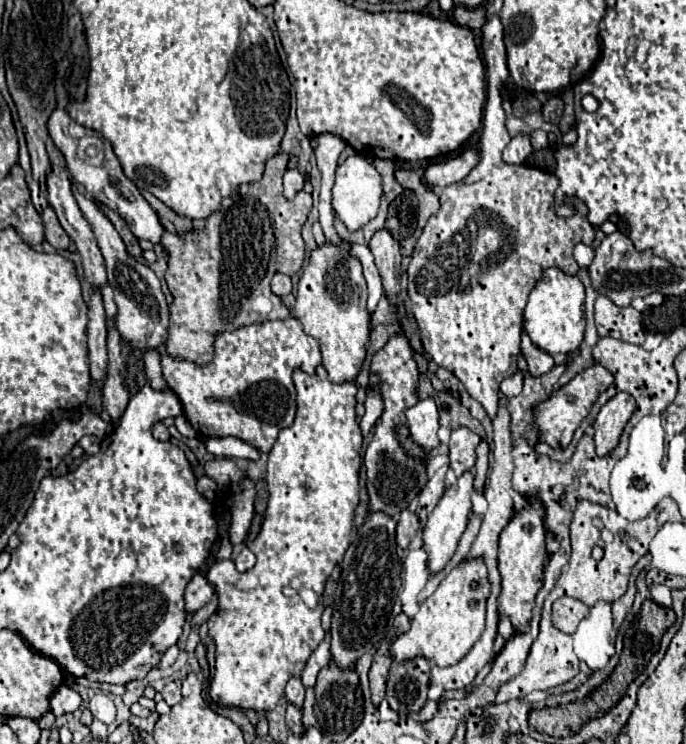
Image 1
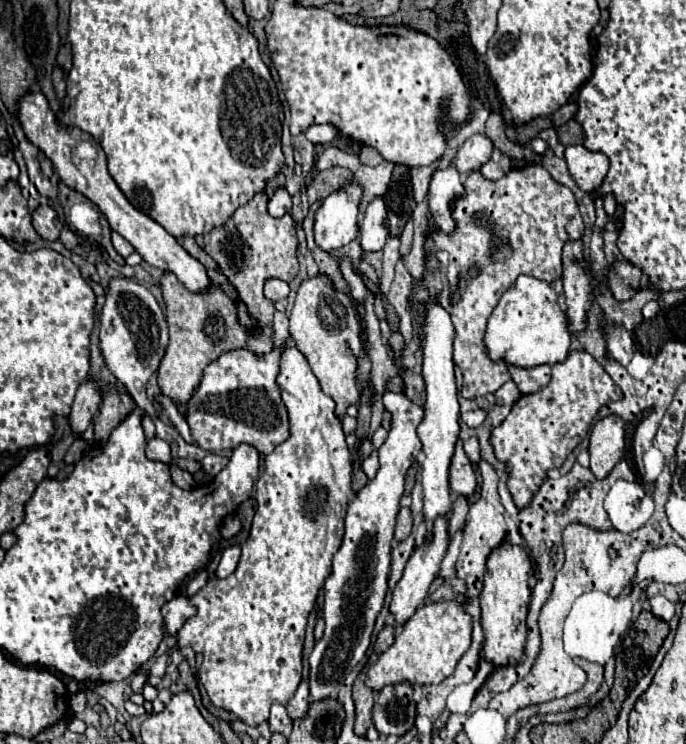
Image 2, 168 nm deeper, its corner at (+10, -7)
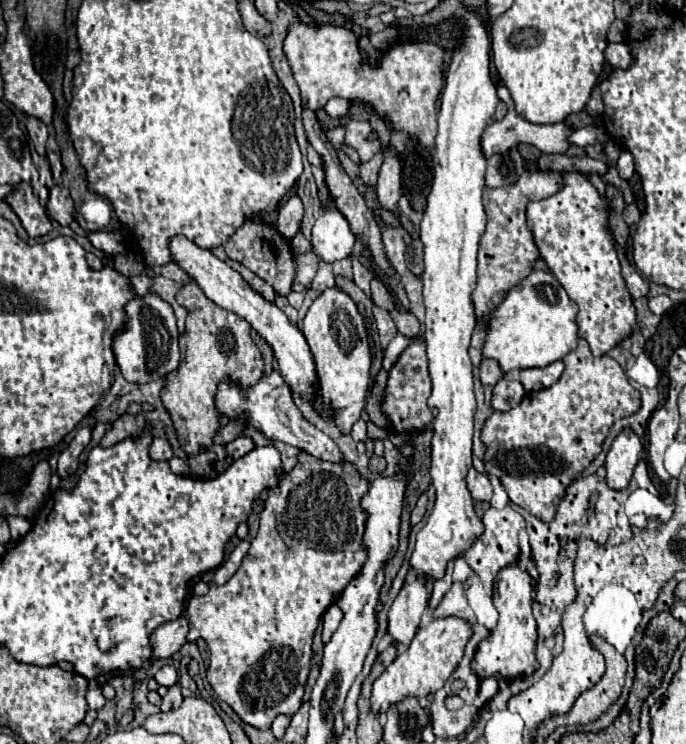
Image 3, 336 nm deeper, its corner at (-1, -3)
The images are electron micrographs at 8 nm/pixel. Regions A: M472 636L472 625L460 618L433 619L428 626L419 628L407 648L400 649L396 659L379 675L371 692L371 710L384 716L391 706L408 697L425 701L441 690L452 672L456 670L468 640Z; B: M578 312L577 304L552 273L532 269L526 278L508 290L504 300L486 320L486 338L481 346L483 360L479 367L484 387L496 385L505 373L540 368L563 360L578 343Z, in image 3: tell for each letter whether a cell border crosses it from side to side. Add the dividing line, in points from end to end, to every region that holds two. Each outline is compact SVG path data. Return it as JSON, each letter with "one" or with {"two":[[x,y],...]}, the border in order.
{"A":"one","B":{"two":[[483,359],[492,358],[505,372]]}}

